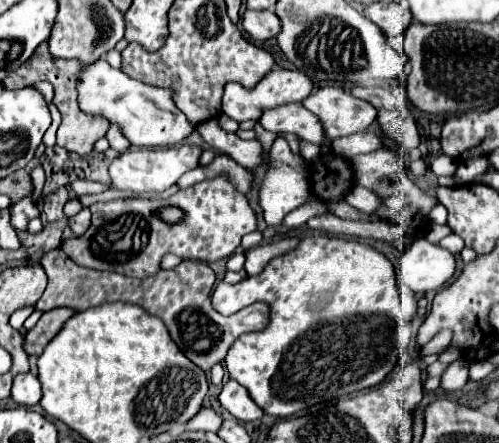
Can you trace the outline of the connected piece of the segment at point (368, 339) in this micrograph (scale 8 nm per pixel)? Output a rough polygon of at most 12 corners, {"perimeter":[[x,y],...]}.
{"perimeter":[[307,236],[221,281],[271,305],[227,351],[273,417],[375,387],[399,361],[395,267]]}

